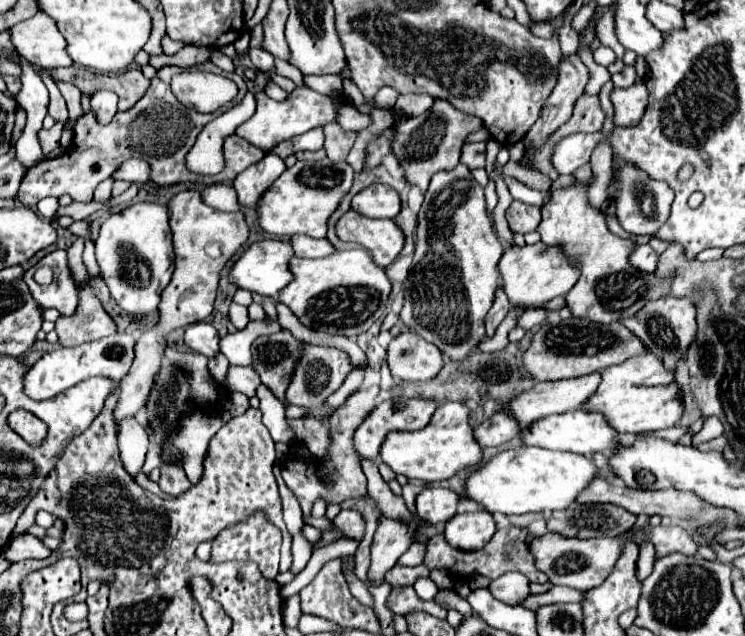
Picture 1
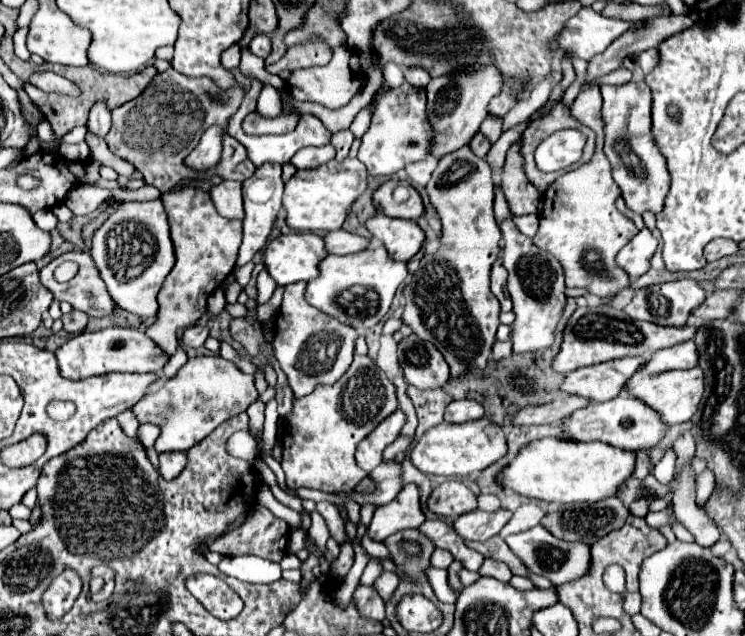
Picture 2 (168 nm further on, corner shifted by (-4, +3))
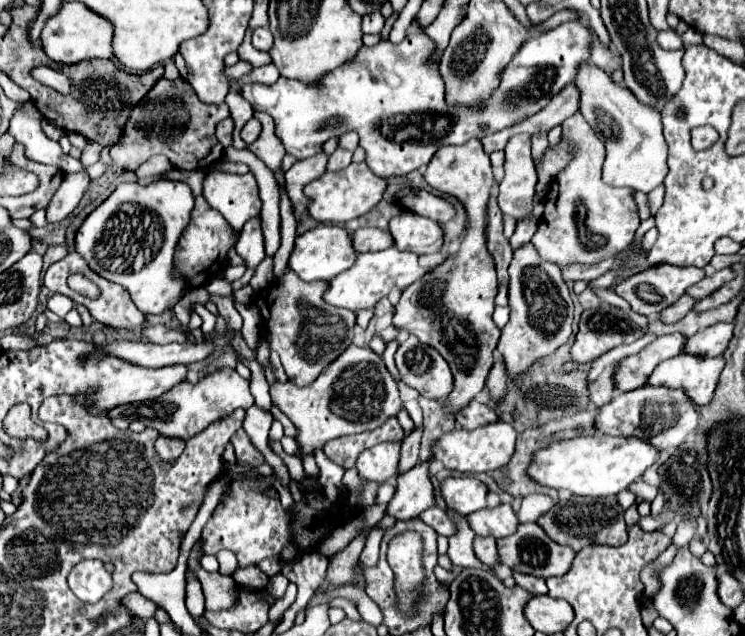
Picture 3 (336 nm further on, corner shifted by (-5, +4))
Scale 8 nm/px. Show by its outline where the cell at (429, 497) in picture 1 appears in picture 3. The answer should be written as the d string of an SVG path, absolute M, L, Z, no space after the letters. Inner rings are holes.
M447 478L441 486L443 498L449 508L457 510L459 514L467 516L471 512L477 512L487 506L487 486L477 478Z

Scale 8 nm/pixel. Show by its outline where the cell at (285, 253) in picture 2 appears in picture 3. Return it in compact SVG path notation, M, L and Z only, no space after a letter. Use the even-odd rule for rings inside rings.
M319 224L315 230L309 230L295 240L295 250L289 258L289 268L299 274L303 280L333 280L337 274L345 272L355 264L357 252L351 242L351 232L335 224Z

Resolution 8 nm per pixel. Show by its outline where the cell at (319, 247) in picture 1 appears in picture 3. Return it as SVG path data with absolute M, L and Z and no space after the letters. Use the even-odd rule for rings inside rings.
M359 228L355 234L355 250L357 252L375 252L393 246L393 236L387 230L379 228Z

